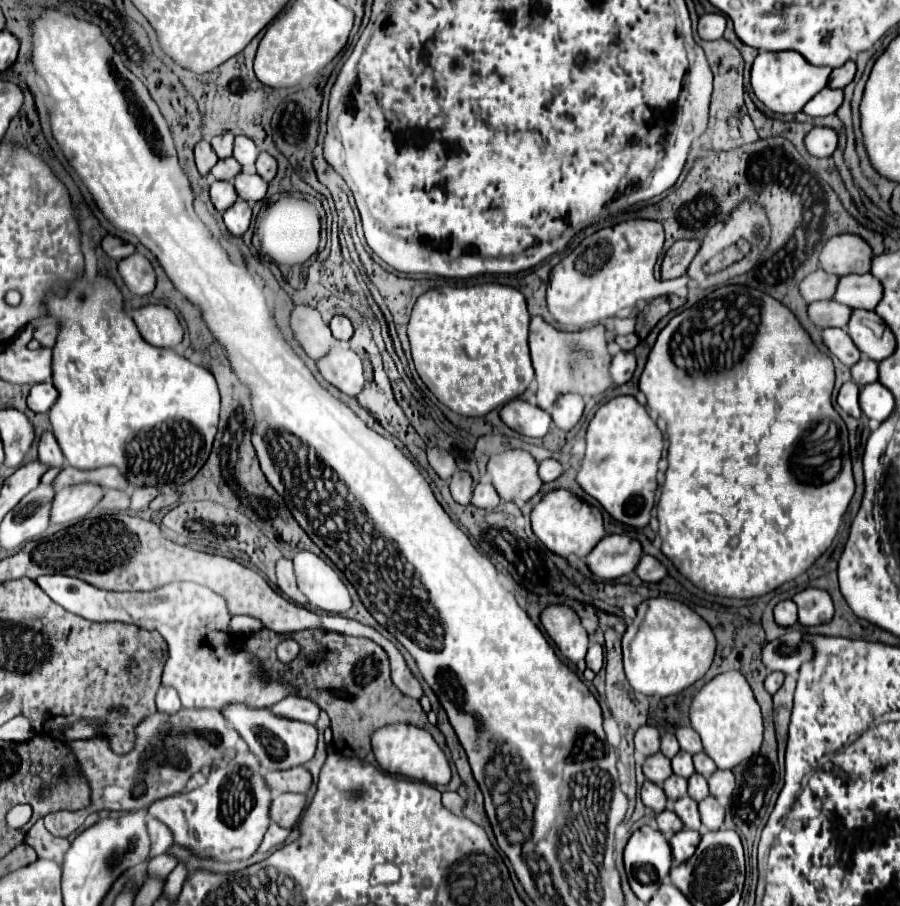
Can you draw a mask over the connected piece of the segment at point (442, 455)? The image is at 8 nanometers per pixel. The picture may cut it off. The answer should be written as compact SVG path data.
M430 448L428 450L428 464L432 466L432 470L442 478L442 480L450 480L450 476L456 470L456 462L452 458L450 452L442 450L442 448Z

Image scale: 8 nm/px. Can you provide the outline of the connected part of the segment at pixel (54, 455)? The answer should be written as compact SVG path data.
M44 430L42 438L40 438L40 444L38 444L38 454L40 454L42 462L50 464L50 468L64 464L62 450L60 450L60 446L58 446L52 430Z

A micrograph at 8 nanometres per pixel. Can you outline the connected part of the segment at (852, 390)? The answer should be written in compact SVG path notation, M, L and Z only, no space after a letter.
M848 380L848 382L842 384L842 388L838 392L838 398L836 398L840 408L846 410L854 418L860 418L860 414L862 414L860 406L858 406L858 392L860 392L860 388L852 380Z

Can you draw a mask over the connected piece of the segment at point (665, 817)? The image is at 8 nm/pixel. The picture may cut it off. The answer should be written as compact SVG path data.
M672 810L660 812L658 818L656 818L656 822L658 822L658 830L662 830L662 834L664 834L668 840L670 840L676 832L680 832L680 830L684 828L682 820L680 820Z

